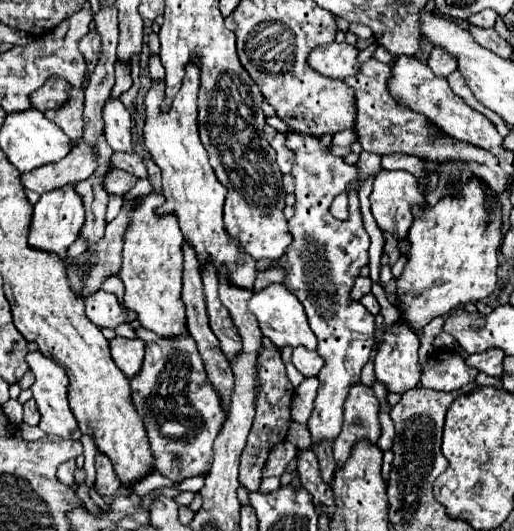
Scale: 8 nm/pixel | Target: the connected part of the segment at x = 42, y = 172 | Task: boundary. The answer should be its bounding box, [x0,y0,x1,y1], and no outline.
[20,141,98,195]

